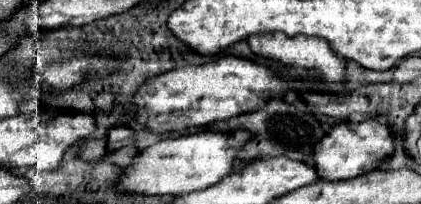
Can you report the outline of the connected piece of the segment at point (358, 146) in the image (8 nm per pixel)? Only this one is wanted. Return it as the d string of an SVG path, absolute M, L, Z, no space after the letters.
M364 119L358 125L340 123L340 125L334 125L320 143L316 143L314 167L318 175L326 181L352 179L352 177L368 173L378 163L388 159L392 153L394 153L394 137L388 123L382 123L378 119Z

